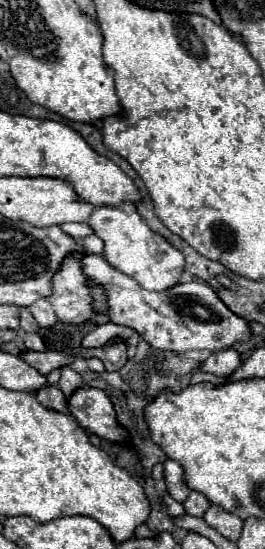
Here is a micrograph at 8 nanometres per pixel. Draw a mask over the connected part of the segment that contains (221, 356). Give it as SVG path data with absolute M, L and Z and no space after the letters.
M232 349L216 351L206 361L202 361L202 371L214 373L218 377L228 377L238 367L240 367L240 355Z

